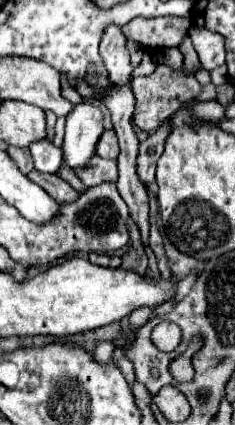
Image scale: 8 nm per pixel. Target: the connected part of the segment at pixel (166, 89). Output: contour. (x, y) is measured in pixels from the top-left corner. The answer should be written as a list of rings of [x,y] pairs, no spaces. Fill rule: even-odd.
[[[158,64],[150,76],[132,80],[132,92],[136,98],[134,122],[138,124],[140,130],[154,132],[162,122],[166,122],[180,108],[180,104],[192,102],[200,94],[200,90],[202,90],[202,86],[196,80],[196,72],[184,72],[184,70],[174,72],[166,64]]]

